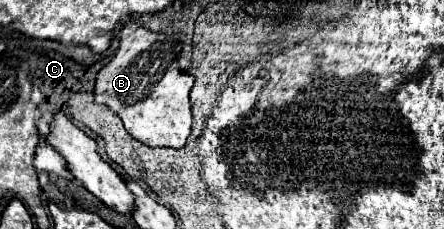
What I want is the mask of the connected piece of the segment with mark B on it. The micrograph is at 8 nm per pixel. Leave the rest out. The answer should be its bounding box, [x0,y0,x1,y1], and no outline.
[95,24,195,148]

